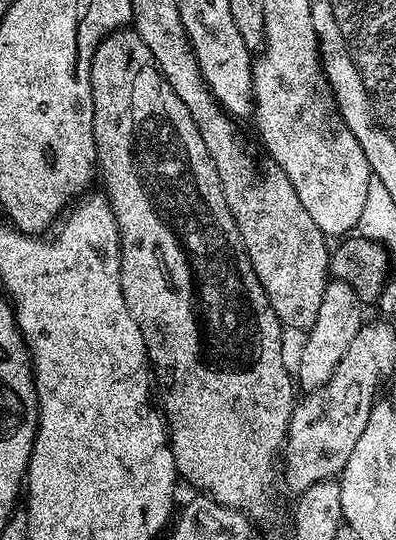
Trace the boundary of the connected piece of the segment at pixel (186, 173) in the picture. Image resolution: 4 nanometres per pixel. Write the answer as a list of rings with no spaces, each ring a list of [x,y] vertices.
[[[132,27],[117,29],[107,34],[99,43],[91,63],[91,91],[93,92],[93,134],[97,148],[96,168],[99,177],[105,180],[103,192],[109,199],[113,214],[117,216],[117,226],[121,232],[121,286],[123,299],[127,303],[127,311],[131,311],[131,319],[139,327],[145,340],[145,350],[149,356],[152,376],[155,385],[161,388],[160,408],[163,410],[163,420],[167,426],[169,446],[173,448],[173,458],[177,468],[178,478],[197,488],[196,492],[208,495],[221,505],[230,505],[232,509],[240,509],[246,517],[254,522],[265,521],[269,512],[277,505],[277,481],[279,485],[279,462],[283,457],[285,436],[289,430],[289,420],[293,414],[295,396],[295,377],[285,366],[285,349],[281,346],[283,326],[275,315],[255,271],[251,267],[251,259],[245,250],[243,239],[239,235],[237,221],[231,215],[231,207],[227,207],[225,192],[219,179],[219,171],[215,171],[215,163],[207,151],[207,143],[203,143],[203,135],[199,135],[199,127],[195,127],[195,119],[191,119],[191,111],[183,107],[183,99],[171,91],[171,83],[159,71],[151,51],[147,51],[147,43]]]

